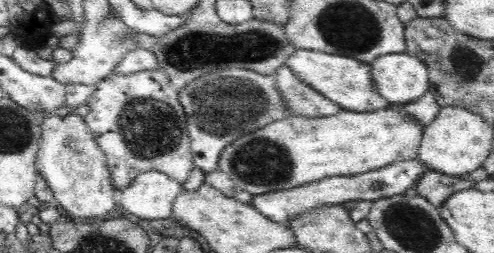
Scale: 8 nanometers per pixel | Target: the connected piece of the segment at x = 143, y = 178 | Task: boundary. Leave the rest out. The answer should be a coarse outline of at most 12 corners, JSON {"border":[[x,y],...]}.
{"border":[[140,174],[119,205],[146,223],[169,220],[183,184]]}

